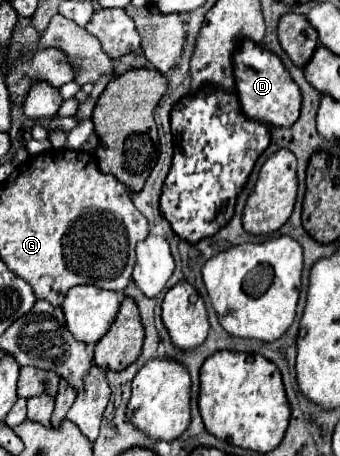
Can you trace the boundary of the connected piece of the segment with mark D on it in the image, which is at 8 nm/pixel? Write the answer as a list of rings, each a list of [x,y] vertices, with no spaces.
[[[243,44],[233,56],[233,74],[241,110],[249,120],[269,124],[273,128],[291,128],[297,122],[301,110],[301,92],[277,56],[257,48],[257,44]]]

